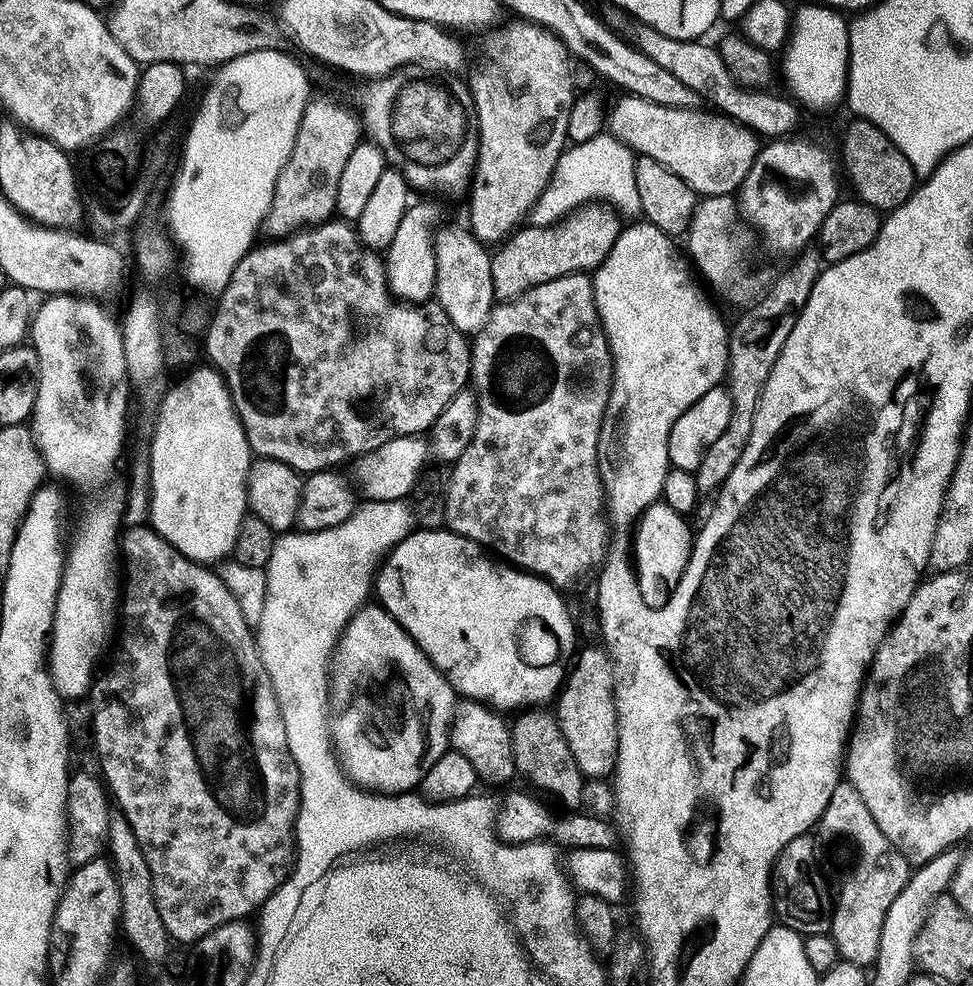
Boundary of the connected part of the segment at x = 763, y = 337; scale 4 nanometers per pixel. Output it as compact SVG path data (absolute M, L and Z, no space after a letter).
M805 247L793 260L796 261L773 284L772 296L762 297L736 325L731 325L726 373L726 387L732 395L730 426L722 430L718 442L706 450L702 462L696 468L694 475L700 494L719 492L726 478L730 478L730 470L738 466L738 458L742 458L742 450L746 450L746 442L750 442L750 430L754 430L754 414L760 405L766 378L770 378L770 370L774 370L774 362L778 362L778 354L782 354L782 346L786 346L786 338L790 338L790 330L794 330L794 322L806 306L812 287L822 271L819 247Z

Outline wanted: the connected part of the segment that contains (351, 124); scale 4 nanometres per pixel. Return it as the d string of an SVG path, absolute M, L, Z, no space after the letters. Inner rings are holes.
M313 95L308 101L308 105L303 108L302 122L298 126L298 138L294 138L294 150L290 150L290 158L286 158L286 166L282 166L282 174L278 174L278 182L274 186L274 198L272 199L272 205L267 214L264 215L264 222L262 225L263 231L272 238L279 238L287 236L289 232L297 231L305 226L311 226L314 224L321 224L325 220L329 219L336 211L336 198L338 196L338 181L342 178L342 166L346 166L346 161L350 158L350 154L354 150L356 144L361 143L362 140L362 125L360 117L355 111L352 112L343 104L340 100L335 100L332 96L316 96Z

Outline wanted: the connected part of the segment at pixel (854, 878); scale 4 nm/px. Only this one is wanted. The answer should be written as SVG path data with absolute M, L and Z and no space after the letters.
M847 782L836 784L830 802L820 816L816 836L832 850L835 860L841 864L829 928L836 951L845 963L871 967L881 944L886 911L906 886L912 873L911 865L878 829L861 795Z

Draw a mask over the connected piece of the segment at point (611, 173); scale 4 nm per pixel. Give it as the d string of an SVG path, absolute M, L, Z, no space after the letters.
M601 134L581 144L572 144L571 146L565 147L564 153L558 158L556 168L552 172L552 177L546 186L546 190L542 190L538 202L532 207L530 213L531 223L537 227L556 224L560 220L563 220L575 208L581 208L583 204L593 202L603 202L605 205L611 206L621 213L639 213L638 186L634 186L635 165L636 156L632 149L611 134Z

